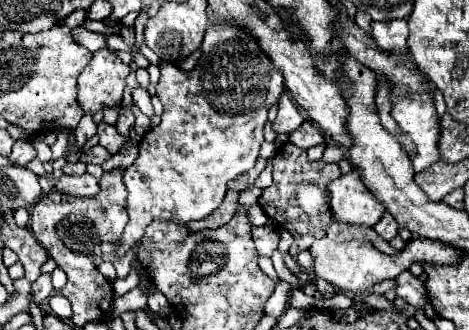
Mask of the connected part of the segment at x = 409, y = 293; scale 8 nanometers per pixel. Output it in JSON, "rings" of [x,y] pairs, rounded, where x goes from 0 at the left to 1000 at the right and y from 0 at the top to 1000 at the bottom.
{"rings":[[[859,824],[846,842],[844,891],[864,906],[874,924],[891,933],[902,933],[910,918],[908,876],[902,855],[885,842],[876,824]]]}

